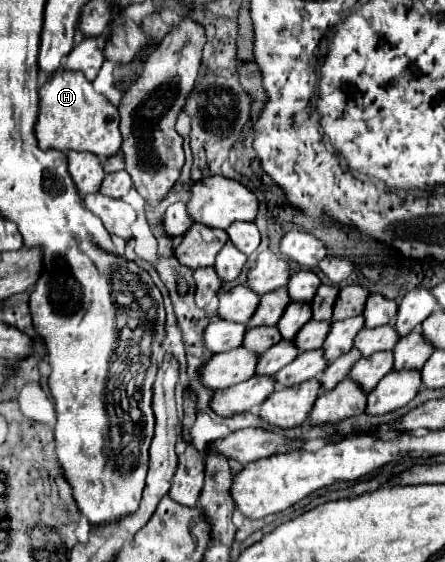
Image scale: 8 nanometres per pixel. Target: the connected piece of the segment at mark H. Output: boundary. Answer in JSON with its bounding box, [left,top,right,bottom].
[35,71,121,155]

